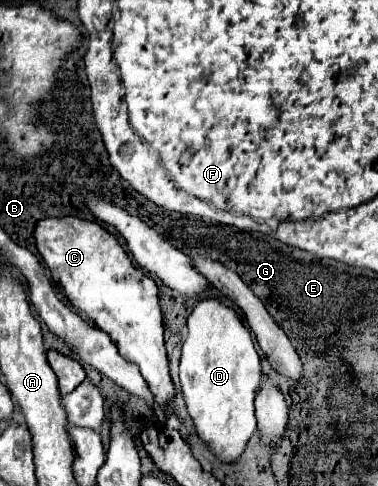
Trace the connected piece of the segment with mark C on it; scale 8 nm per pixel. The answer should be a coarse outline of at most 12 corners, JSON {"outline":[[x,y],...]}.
{"outline":[[77,217],[37,223],[59,291],[139,367],[165,427],[177,391],[159,289]]}

